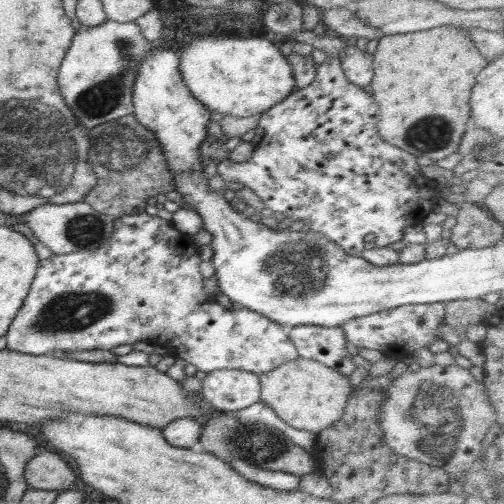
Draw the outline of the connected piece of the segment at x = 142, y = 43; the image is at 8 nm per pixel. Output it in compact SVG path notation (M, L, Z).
M108 19L100 26L80 25L76 34L74 34L74 38L72 38L68 52L65 54L64 62L58 70L58 76L56 76L56 82L60 86L60 94L66 102L66 106L70 108L76 120L78 120L78 124L82 124L82 126L91 130L99 124L133 114L132 95L138 65L144 59L144 55L154 46L154 43L142 35L135 22L116 22Z

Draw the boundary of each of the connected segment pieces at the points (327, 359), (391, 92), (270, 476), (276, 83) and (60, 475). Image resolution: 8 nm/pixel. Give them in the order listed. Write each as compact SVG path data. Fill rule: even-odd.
M296 326L288 337L302 358L321 362L347 377L356 368L352 355L346 349L349 342L341 326Z
M452 25L411 32L408 34L384 35L375 41L370 53L374 76L371 80L374 102L380 108L378 134L384 142L406 150L417 158L427 156L433 162L450 156L459 149L461 140L471 121L470 94L474 80L486 67L483 57L468 34Z
M237 459L224 460L230 463L230 466L242 474L243 477L252 482L260 483L260 486L272 488L272 490L282 490L282 492L296 492L296 490L300 490L300 482L302 482L302 476L300 475L259 469L257 466L250 466L250 464Z
M188 32L180 53L180 72L190 92L211 111L236 117L266 112L296 85L292 68L279 48L261 37L198 36Z
M40 450L28 463L24 478L29 489L62 492L73 485L78 474L54 450ZM42 452L42 454L40 454Z

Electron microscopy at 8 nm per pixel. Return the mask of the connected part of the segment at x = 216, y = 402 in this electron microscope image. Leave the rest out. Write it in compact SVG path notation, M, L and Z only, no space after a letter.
M215 370L201 383L204 400L217 412L239 411L260 401L260 379L245 370Z

